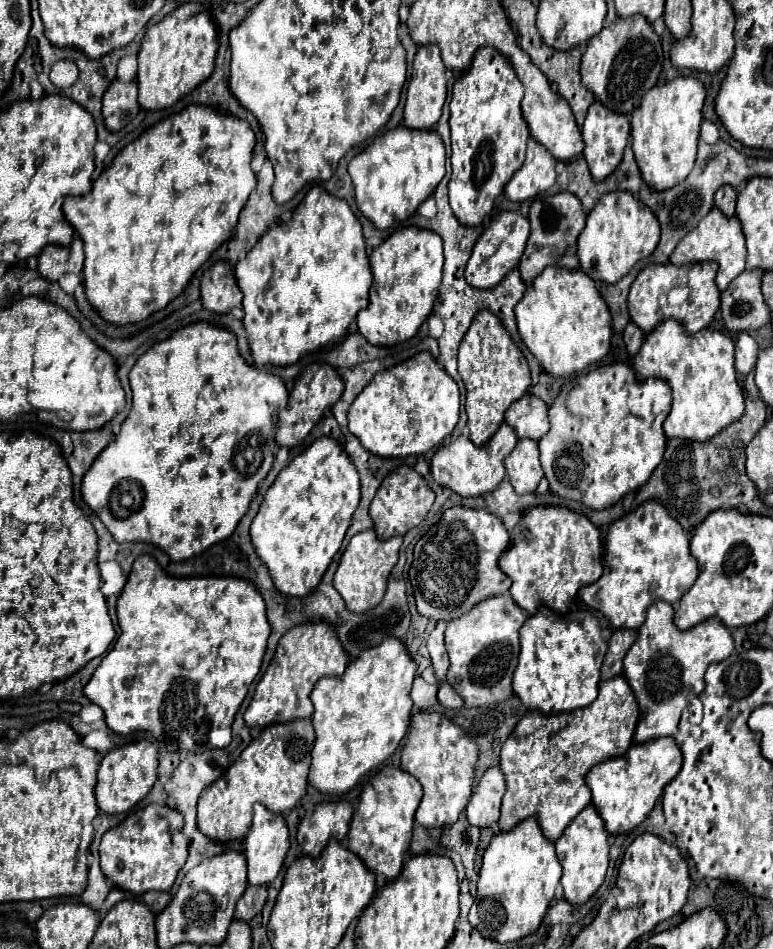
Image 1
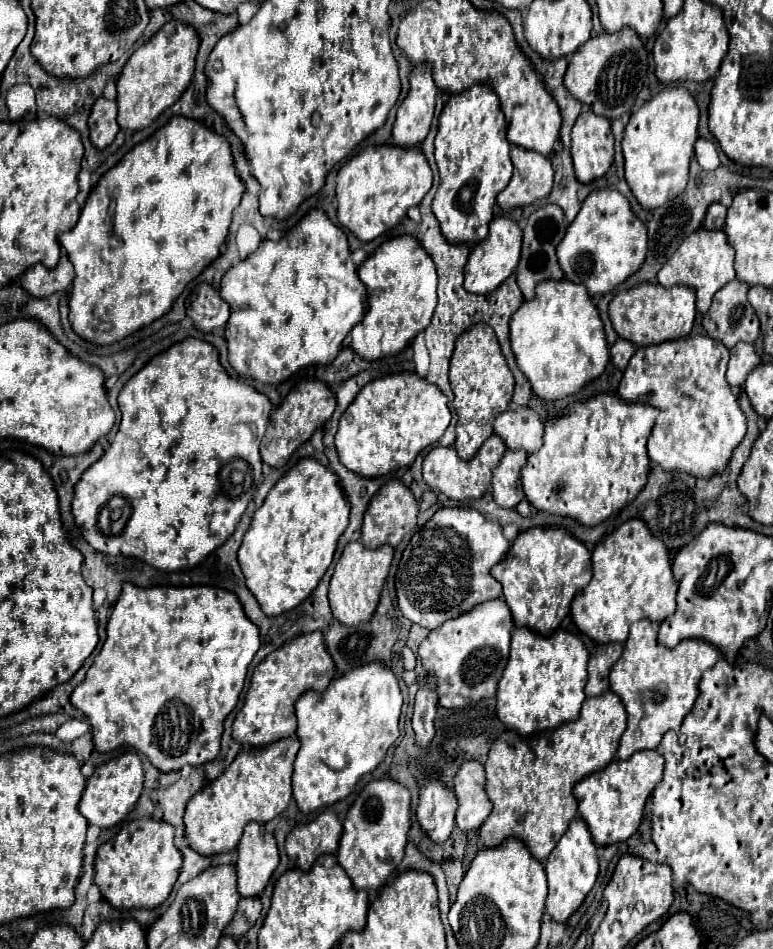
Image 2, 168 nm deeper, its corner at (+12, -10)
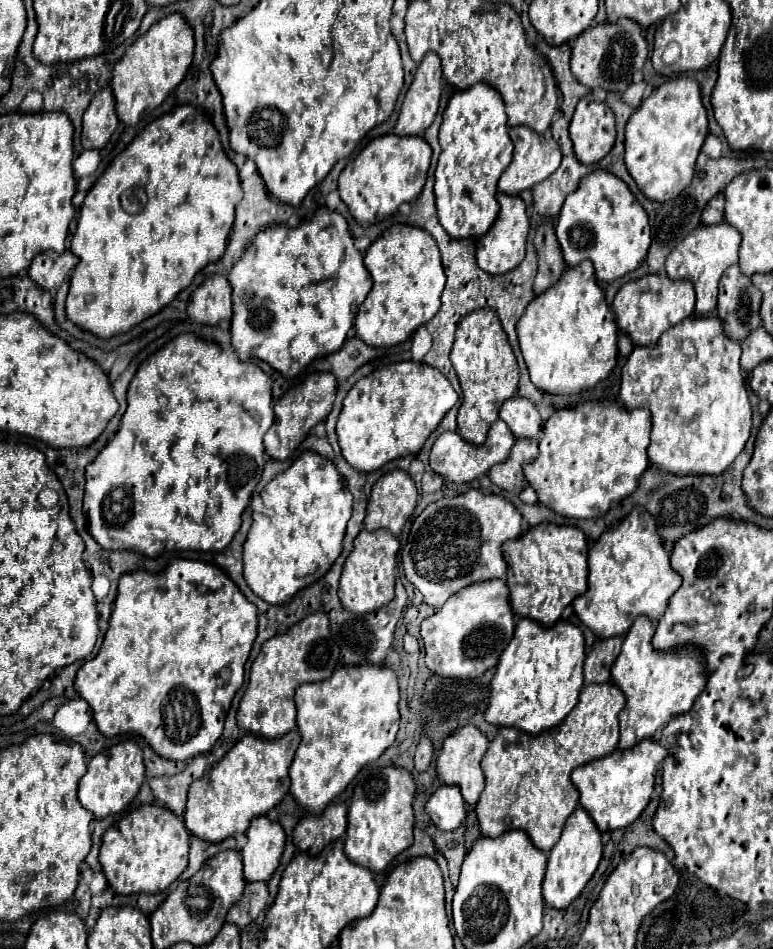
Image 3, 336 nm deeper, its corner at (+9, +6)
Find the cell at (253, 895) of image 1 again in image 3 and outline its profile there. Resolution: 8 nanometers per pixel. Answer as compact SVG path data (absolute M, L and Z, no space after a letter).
M248 882L240 904L234 904L226 916L226 922L236 924L240 928L248 926L268 904L268 886L266 884L252 884Z

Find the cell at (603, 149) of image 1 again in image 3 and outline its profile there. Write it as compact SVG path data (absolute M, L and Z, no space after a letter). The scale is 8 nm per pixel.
M592 94L584 96L570 122L570 138L574 142L574 154L582 164L602 160L616 140L612 110Z

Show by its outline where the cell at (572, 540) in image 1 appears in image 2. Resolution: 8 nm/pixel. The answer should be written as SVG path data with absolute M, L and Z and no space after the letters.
M535 526L511 542L505 562L491 568L491 576L501 582L505 602L513 614L515 626L533 628L535 632L555 632L563 618L569 614L573 596L583 590L591 572L591 554L583 542L571 536L563 526Z

